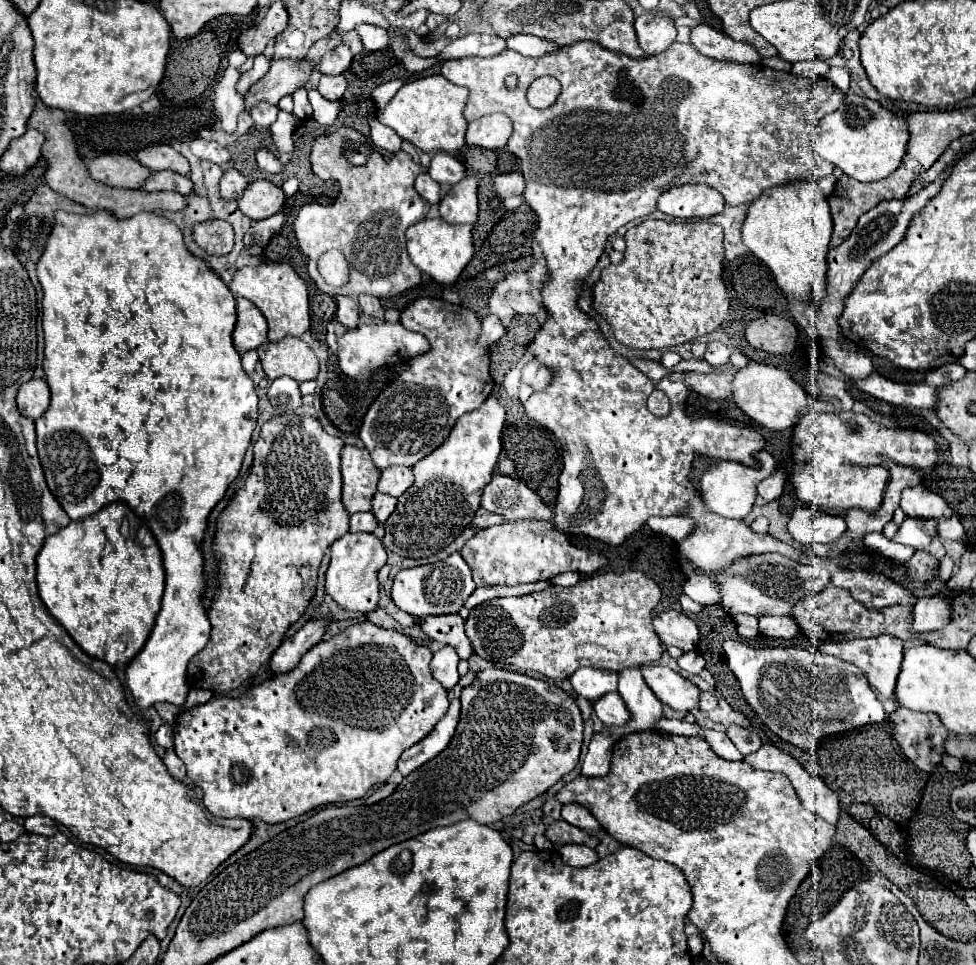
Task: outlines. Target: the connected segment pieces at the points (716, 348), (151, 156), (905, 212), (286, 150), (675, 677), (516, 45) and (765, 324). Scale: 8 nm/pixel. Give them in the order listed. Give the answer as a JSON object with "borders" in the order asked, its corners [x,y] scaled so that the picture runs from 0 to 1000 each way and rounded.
{"borders":[[[[727,354],[725,356],[721,373],[727,379],[740,379],[746,375],[746,371],[748,371],[748,361],[744,356],[740,356],[740,354]]],[[[160,149],[160,151],[152,151],[150,155],[143,155],[139,160],[139,166],[152,176],[178,176],[182,180],[195,178],[193,166],[170,149]]],[[[975,170],[971,172],[971,176],[967,180],[963,180],[963,184],[955,191],[951,191],[947,197],[943,197],[939,203],[930,203],[926,207],[908,207],[908,209],[902,209],[895,218],[887,220],[877,236],[873,238],[871,247],[867,251],[863,251],[861,255],[857,257],[850,257],[848,259],[848,265],[846,265],[846,272],[848,272],[848,282],[846,282],[846,307],[842,309],[842,323],[840,323],[840,332],[834,332],[834,340],[838,342],[838,346],[842,350],[859,350],[861,348],[861,342],[859,342],[859,325],[863,323],[863,317],[865,317],[865,309],[867,305],[871,305],[871,301],[877,296],[877,292],[881,290],[881,284],[904,263],[912,261],[924,247],[926,247],[926,240],[934,228],[934,224],[939,220],[943,220],[949,209],[953,205],[957,205],[963,195],[965,195],[965,189],[971,184],[971,178],[973,178]]],[[[287,116],[285,124],[275,133],[277,141],[279,141],[279,151],[285,155],[285,160],[295,166],[299,162],[301,154],[299,139],[301,139],[301,128],[299,124],[303,124],[301,118],[295,116]]],[[[660,690],[658,701],[678,730],[697,738],[707,738],[715,734],[717,715],[684,690]]],[[[541,35],[523,37],[518,44],[520,44],[523,52],[529,52],[537,58],[555,58],[555,56],[564,56],[564,54],[574,50],[574,48],[564,46],[564,44],[555,44],[555,39],[547,39],[547,37],[541,37]]],[[[783,327],[764,338],[764,352],[789,367],[811,367],[816,363],[818,342],[816,338],[799,327]]]]}

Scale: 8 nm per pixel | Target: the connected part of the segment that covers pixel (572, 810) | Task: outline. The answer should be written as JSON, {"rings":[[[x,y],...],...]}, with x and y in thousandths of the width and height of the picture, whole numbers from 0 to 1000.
{"rings":[[[580,833],[580,835],[576,835],[574,844],[576,844],[576,850],[580,850],[582,854],[598,858],[602,862],[615,858],[613,852],[611,852],[611,848],[598,835],[594,835],[594,833]]]}

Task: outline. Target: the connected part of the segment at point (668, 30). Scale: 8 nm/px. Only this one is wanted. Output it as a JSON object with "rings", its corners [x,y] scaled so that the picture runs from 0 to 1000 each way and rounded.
{"rings":[[[680,10],[662,12],[652,19],[652,35],[662,58],[676,56],[693,41],[691,19]]]}

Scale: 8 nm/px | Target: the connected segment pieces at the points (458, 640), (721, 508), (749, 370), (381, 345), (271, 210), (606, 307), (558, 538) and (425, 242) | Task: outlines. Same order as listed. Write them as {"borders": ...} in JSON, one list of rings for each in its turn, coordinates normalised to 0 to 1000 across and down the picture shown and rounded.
{"borders":[[[[469,636],[430,640],[430,651],[441,663],[465,669],[473,684],[480,684],[486,676],[480,659],[475,657],[475,642]]],[[[785,466],[777,468],[775,475],[779,479],[777,485],[768,485],[768,483],[762,483],[758,479],[742,479],[742,477],[738,477],[734,481],[730,481],[721,489],[721,493],[719,493],[719,516],[721,516],[721,520],[723,520],[723,524],[727,528],[732,528],[738,535],[756,537],[756,539],[766,535],[766,531],[770,528],[773,518],[775,518],[775,502],[779,497],[787,495],[793,489],[793,483],[795,483],[793,475]]],[[[768,375],[766,379],[758,381],[750,394],[750,408],[760,427],[764,427],[770,435],[789,446],[805,446],[830,425],[828,406],[818,396],[814,396],[805,383],[787,377]]],[[[391,334],[391,336],[373,336],[357,342],[350,350],[346,350],[346,379],[357,390],[363,392],[367,404],[375,404],[383,381],[391,379],[406,379],[410,375],[418,375],[424,369],[436,367],[441,363],[439,352],[430,344],[422,344],[414,340],[410,334]]],[[[275,187],[258,189],[244,205],[246,220],[258,228],[275,226],[285,218],[289,218],[289,213],[291,213],[291,199]]],[[[664,226],[648,234],[639,249],[639,269],[635,274],[625,274],[617,280],[615,290],[607,298],[609,321],[625,336],[629,350],[643,359],[656,363],[678,363],[693,356],[707,354],[734,342],[746,330],[746,305],[740,292],[742,278],[742,240],[738,234],[727,230],[682,230]]],[[[516,541],[516,543],[508,543],[496,549],[490,549],[471,570],[473,578],[480,582],[482,591],[484,591],[484,599],[488,603],[488,607],[508,607],[508,605],[535,605],[535,603],[551,603],[551,601],[564,601],[570,595],[576,593],[594,593],[594,595],[609,595],[611,591],[615,591],[621,584],[621,578],[613,572],[607,572],[602,568],[592,568],[586,566],[580,558],[580,553],[572,553],[568,549],[568,545],[564,545],[564,541]]],[[[434,226],[416,238],[416,259],[424,276],[441,284],[449,294],[461,296],[486,265],[484,232],[459,232],[453,226]]]]}

